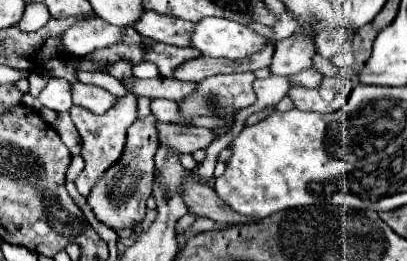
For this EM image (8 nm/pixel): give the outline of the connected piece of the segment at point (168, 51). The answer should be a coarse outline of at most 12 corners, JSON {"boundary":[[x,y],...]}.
{"boundary":[[126,27],[112,49],[98,49],[90,61],[132,65],[154,63],[172,77],[178,65],[200,51],[158,43]]}

